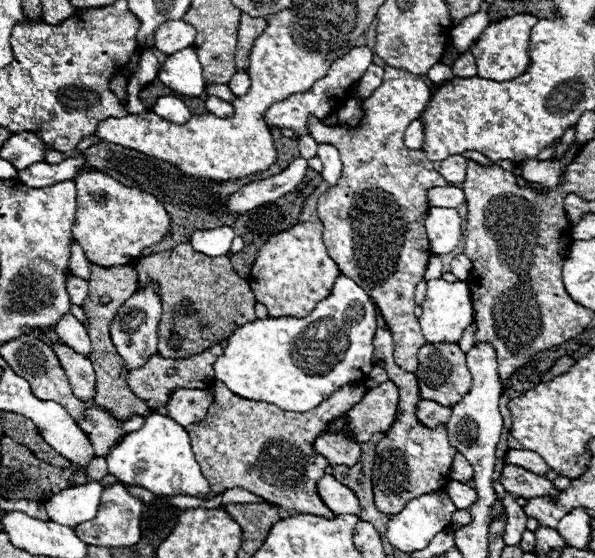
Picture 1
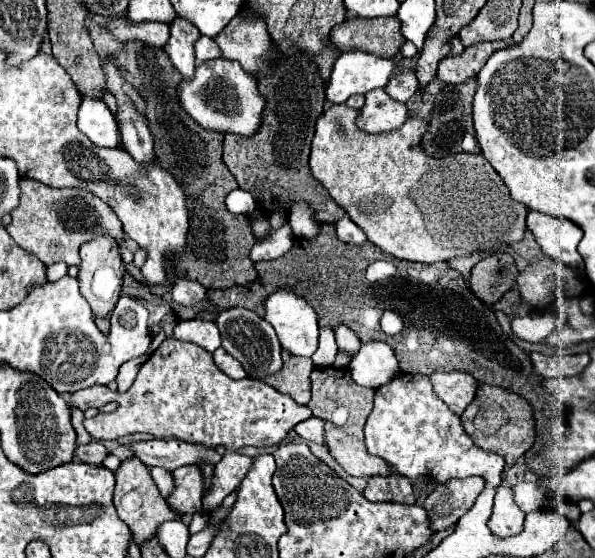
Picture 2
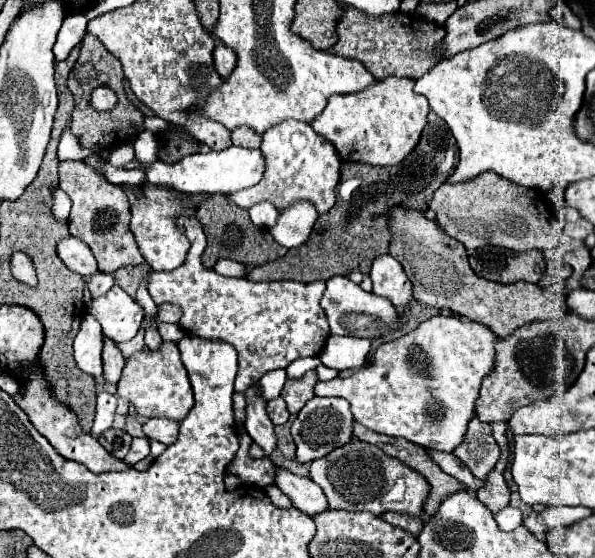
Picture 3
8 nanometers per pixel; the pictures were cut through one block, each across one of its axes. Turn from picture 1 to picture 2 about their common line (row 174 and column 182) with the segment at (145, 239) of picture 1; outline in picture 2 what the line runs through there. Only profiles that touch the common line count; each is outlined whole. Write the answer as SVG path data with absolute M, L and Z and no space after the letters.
M216 58L200 64L194 78L184 84L184 94L188 96L188 102L180 102L182 110L208 132L252 136L252 132L256 132L262 124L266 100L258 92L256 78L248 76L238 62Z

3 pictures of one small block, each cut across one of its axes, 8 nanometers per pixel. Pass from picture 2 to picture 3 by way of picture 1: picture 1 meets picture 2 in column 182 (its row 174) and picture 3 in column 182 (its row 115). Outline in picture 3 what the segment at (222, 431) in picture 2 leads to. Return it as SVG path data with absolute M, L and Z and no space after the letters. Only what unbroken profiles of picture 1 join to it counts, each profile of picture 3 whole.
M164 342L160 350L136 352L126 360L122 378L118 382L118 396L134 404L136 412L146 418L170 418L182 422L194 406L194 394L180 352L174 342Z

